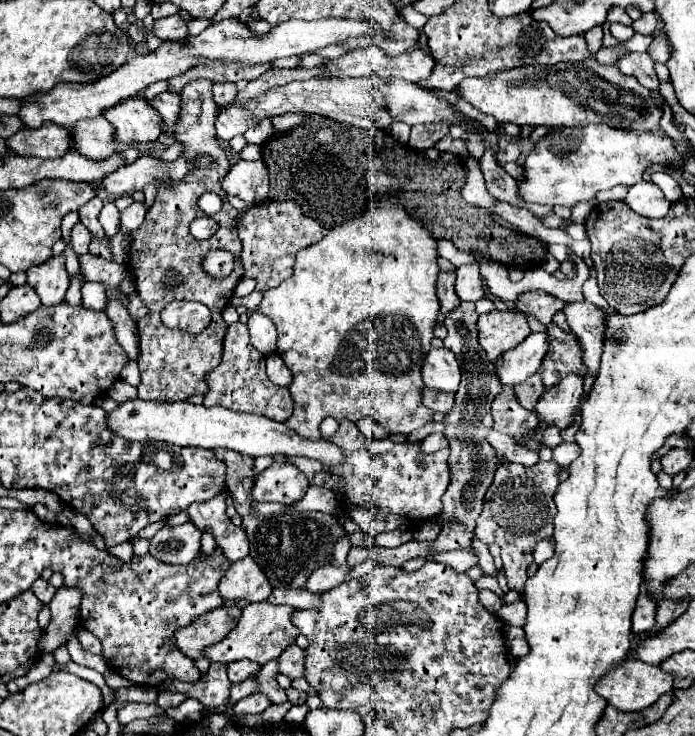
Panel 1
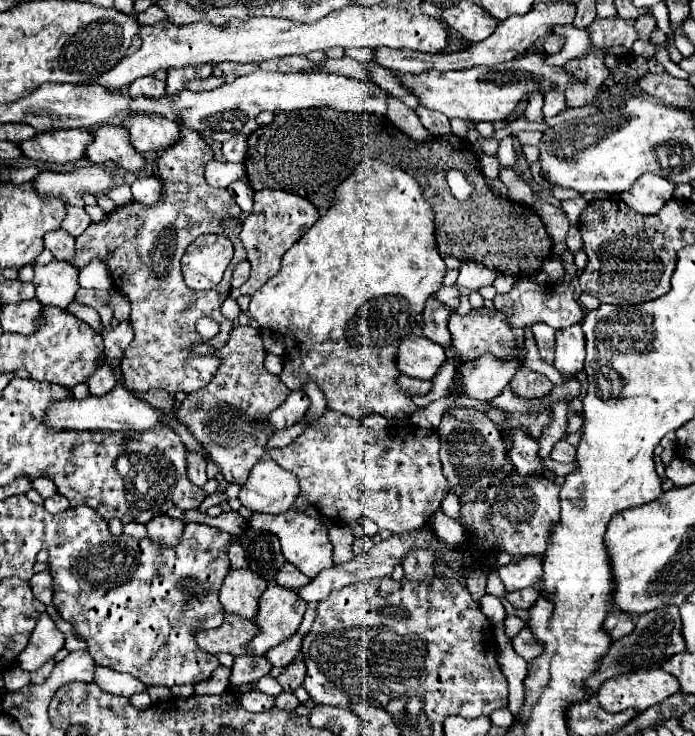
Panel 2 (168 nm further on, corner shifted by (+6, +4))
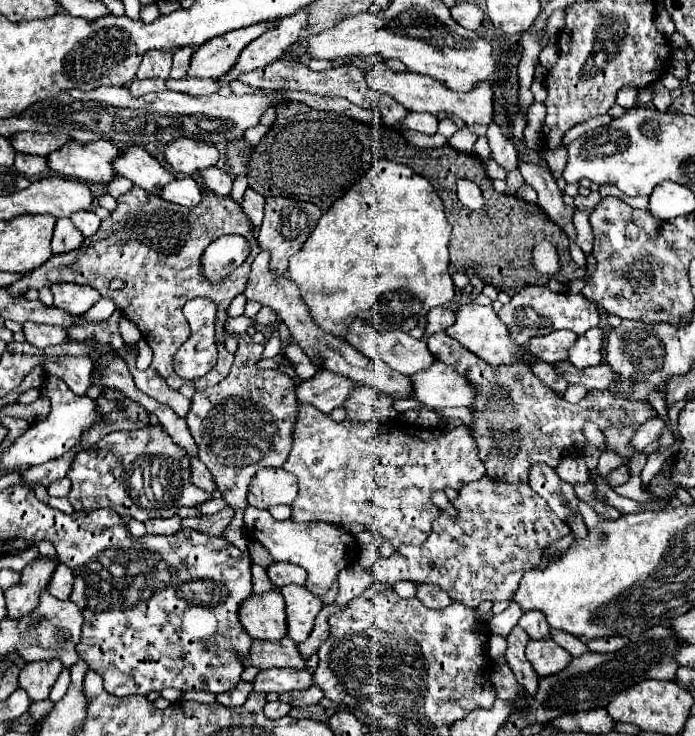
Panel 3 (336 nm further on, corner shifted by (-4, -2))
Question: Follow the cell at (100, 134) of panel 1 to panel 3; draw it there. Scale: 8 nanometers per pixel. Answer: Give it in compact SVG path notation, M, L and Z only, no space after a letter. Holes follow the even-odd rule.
M142 146L126 148L120 156L114 158L112 168L116 174L132 180L136 186L140 186L150 194L158 194L158 190L166 182L174 180L174 176L166 172L162 164L152 154L148 154Z

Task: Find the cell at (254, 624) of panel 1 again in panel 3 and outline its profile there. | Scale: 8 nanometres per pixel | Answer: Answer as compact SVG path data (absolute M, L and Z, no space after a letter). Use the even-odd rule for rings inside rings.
M284 586L280 588L286 602L286 620L288 620L288 636L298 644L308 638L314 626L314 618L322 608L322 602L310 594L304 586Z

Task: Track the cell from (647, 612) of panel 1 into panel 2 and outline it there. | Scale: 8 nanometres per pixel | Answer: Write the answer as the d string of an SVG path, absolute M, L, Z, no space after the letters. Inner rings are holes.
M614 612L606 616L606 624L604 630L612 636L612 640L618 640L622 636L626 636L628 632L632 632L632 616L624 614L624 612Z

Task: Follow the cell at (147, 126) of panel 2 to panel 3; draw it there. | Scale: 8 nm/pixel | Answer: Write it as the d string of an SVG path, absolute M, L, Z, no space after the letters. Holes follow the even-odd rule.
M176 138L162 146L164 158L168 164L184 174L192 174L194 170L204 170L218 162L218 150L210 144L192 140L192 138Z

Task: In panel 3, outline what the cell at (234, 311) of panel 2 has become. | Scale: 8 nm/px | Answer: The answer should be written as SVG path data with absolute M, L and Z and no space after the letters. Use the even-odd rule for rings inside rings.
M242 315L229 318L225 324L225 330L239 335L238 348L234 354L234 364L230 374L212 388L196 390L192 396L192 404L186 416L188 428L194 434L194 440L200 448L200 460L206 464L206 468L212 472L216 480L216 488L221 492L227 504L233 509L242 509L248 506L247 495L250 480L260 468L268 466L282 466L288 458L288 452L292 448L292 432L298 418L298 406L296 406L296 382L278 370L260 370L258 362L264 358L264 344L252 342L252 338L246 335L248 327L253 325L250 318Z

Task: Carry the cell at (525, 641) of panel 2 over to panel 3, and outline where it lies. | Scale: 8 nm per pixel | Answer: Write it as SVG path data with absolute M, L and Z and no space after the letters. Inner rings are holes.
M542 638L542 640L528 642L526 658L538 676L546 676L546 674L554 674L554 672L566 668L572 656L554 640Z

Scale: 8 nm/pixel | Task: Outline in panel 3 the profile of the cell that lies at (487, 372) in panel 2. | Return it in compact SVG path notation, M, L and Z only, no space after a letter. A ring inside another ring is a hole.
M434 362L430 370L410 376L410 380L414 382L414 398L430 410L472 406L478 396L468 378L442 362Z

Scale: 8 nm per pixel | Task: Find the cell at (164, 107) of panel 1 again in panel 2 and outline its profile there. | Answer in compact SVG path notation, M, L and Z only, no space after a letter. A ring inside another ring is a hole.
M152 76L134 80L134 82L128 86L128 94L130 94L132 98L136 98L136 96L160 98L160 96L164 96L164 92L166 92L166 82L156 80L156 78L152 78Z

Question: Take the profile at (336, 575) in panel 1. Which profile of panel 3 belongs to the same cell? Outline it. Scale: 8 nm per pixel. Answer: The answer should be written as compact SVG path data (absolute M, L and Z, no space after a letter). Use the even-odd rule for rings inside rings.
M276 562L274 566L270 566L268 570L268 578L270 582L276 586L276 588L282 588L282 586L288 586L288 584L298 584L298 586L304 586L306 584L306 570L296 566L296 564L286 564L286 562Z

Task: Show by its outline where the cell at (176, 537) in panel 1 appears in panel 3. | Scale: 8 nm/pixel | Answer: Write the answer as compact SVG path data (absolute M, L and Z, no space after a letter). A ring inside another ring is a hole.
M174 516L174 518L164 518L164 520L150 520L146 522L146 532L148 534L162 534L162 536L170 536L170 534L176 534L182 526L180 526L182 518L180 516Z

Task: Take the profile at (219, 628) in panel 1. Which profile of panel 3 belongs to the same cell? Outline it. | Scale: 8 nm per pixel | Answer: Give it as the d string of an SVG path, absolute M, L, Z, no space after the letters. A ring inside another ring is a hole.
M288 636L268 642L268 640L252 640L250 654L242 658L244 666L256 666L260 670L266 668L306 668L306 660L298 654L296 642L290 642Z

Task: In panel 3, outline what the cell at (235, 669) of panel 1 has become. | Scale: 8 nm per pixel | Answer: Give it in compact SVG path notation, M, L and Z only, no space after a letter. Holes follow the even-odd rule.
M268 668L260 670L254 678L254 692L288 692L312 686L312 672L290 670L290 668Z

